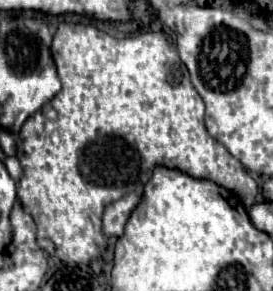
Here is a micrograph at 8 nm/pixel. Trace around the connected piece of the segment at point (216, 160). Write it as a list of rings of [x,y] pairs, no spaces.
[[[61,23],[57,33],[55,33],[55,37],[53,37],[53,59],[55,59],[57,73],[59,73],[59,79],[63,83],[63,89],[49,102],[53,109],[47,109],[47,115],[39,111],[39,113],[31,115],[21,127],[21,133],[19,133],[19,139],[21,139],[19,163],[23,167],[23,177],[21,177],[19,187],[17,187],[17,197],[19,197],[21,205],[23,205],[23,211],[27,211],[37,223],[37,243],[49,255],[55,253],[65,263],[69,263],[69,261],[73,261],[73,263],[91,263],[93,259],[103,257],[103,253],[107,251],[107,237],[103,235],[103,211],[105,211],[105,207],[115,203],[115,201],[119,201],[127,193],[141,191],[145,187],[145,183],[151,179],[153,169],[157,165],[161,165],[161,163],[167,165],[167,167],[179,169],[179,171],[183,171],[183,173],[187,173],[187,175],[191,175],[195,179],[209,179],[209,181],[225,187],[227,191],[235,193],[245,207],[253,205],[255,195],[257,195],[257,183],[249,177],[249,173],[243,171],[243,165],[221,143],[217,143],[207,133],[205,123],[203,123],[203,115],[205,115],[203,99],[199,97],[199,93],[191,85],[189,71],[181,63],[175,45],[165,37],[165,33],[143,33],[143,35],[139,35],[135,39],[115,39],[115,37],[99,31],[93,25]]]

